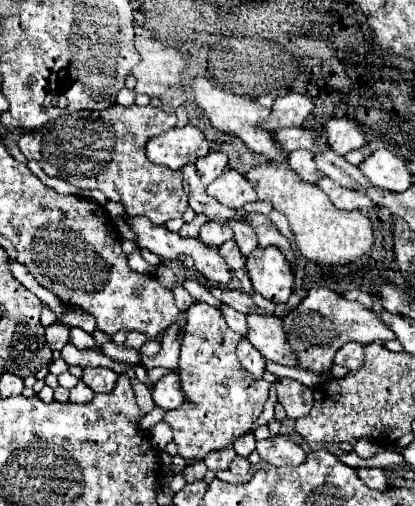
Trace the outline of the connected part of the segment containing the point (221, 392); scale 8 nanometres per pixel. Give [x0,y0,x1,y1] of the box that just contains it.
[164,303,270,463]

